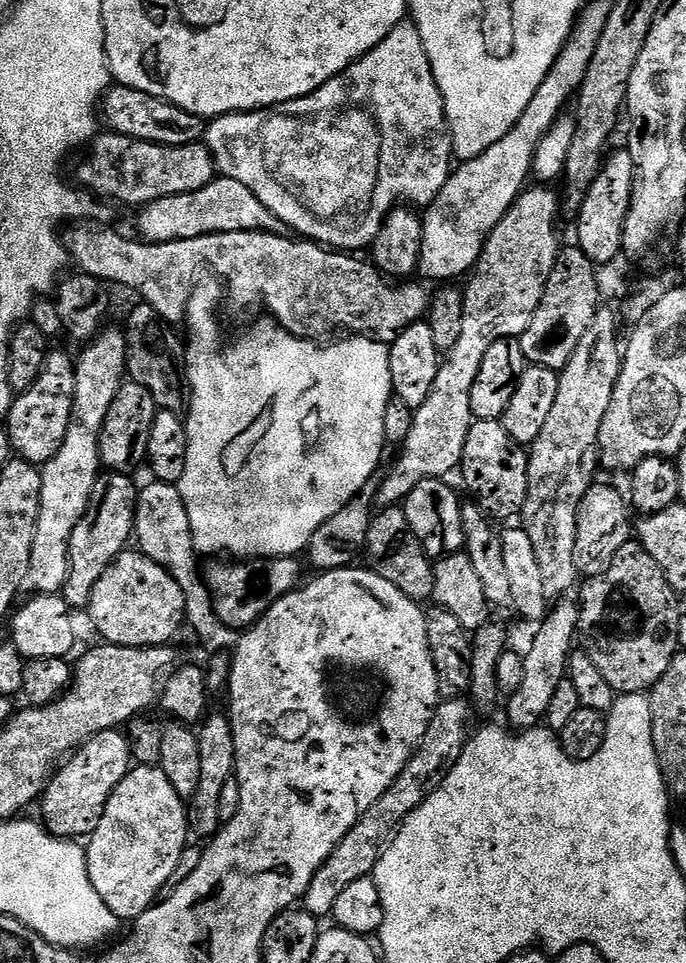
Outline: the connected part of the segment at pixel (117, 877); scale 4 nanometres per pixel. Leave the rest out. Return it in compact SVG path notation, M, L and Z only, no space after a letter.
M159 766L133 767L132 771L126 774L126 778L122 778L122 782L118 782L114 794L110 794L110 798L106 802L106 810L102 814L98 826L93 830L86 844L90 882L94 886L94 890L98 890L98 898L102 898L102 902L106 902L106 906L110 906L110 910L115 914L117 921L128 920L127 922L134 922L147 908L157 903L158 897L168 888L168 879L170 874L174 874L174 866L178 866L178 858L182 858L182 850L189 847L188 836L190 837L190 825L188 823L186 801L178 794L178 790L174 790L174 786L170 786L170 778L166 778L166 774Z

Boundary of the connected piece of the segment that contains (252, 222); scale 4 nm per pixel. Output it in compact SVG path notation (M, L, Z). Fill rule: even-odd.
M225 176L212 180L210 186L202 186L202 190L194 190L190 194L174 194L170 198L155 200L153 204L145 204L139 209L139 212L141 232L139 235L149 244L165 244L175 240L212 236L216 232L274 232L280 234L286 228L284 223L254 196L254 190L250 190L242 182L234 182L234 178Z

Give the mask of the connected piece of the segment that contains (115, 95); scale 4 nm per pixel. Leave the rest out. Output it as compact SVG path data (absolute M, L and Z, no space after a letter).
M116 84L104 93L102 101L102 120L104 120L111 131L129 136L130 138L138 138L146 142L154 142L155 144L165 144L166 146L186 146L203 141L206 136L206 120L205 117L195 116L186 110L182 110L178 106L174 106L169 100L159 100L156 96L146 94L142 90L134 90L128 88L124 84Z

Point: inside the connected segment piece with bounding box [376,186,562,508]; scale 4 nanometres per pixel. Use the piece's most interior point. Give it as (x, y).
(504, 288)

